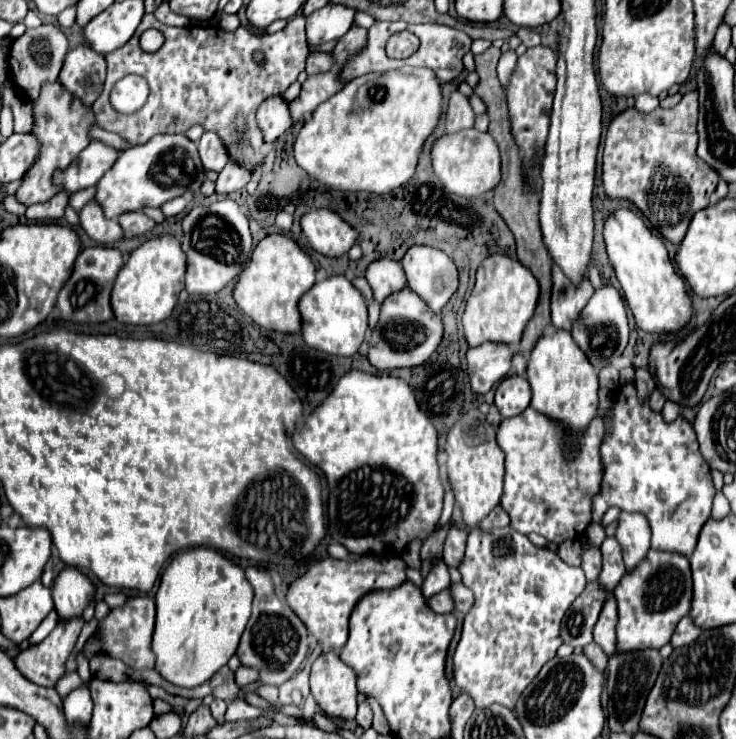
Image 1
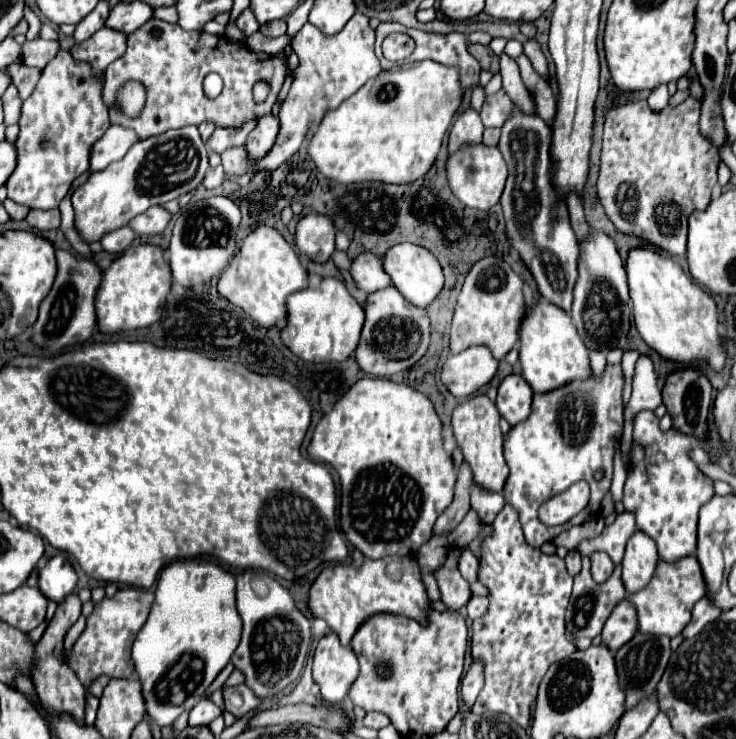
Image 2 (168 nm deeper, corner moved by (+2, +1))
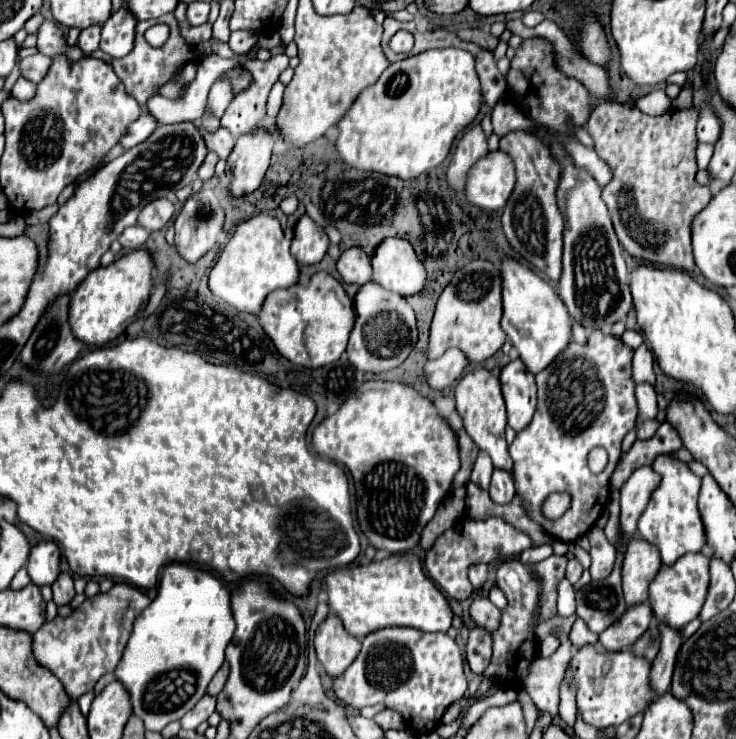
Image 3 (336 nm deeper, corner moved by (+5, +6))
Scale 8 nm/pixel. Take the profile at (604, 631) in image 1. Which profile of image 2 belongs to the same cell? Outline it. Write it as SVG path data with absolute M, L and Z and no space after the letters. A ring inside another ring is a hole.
M621 600L613 608L611 616L607 618L603 626L603 632L601 632L603 644L611 652L615 652L625 642L629 642L635 632L637 632L637 612L633 612L633 606L627 604L627 600Z

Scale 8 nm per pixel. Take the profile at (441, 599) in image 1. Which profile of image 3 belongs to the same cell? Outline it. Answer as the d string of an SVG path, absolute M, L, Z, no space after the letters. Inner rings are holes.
M462 517L452 529L444 531L434 541L434 545L426 551L424 567L430 575L430 579L436 581L442 591L446 591L456 601L466 601L474 593L474 587L468 581L468 567L470 565L492 563L492 561L508 561L508 559L520 557L520 553L530 549L530 547L534 547L532 539L500 517L490 517L484 521Z

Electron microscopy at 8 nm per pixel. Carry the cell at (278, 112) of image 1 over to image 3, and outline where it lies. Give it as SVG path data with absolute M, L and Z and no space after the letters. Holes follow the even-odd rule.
M262 127L254 133L246 133L236 139L236 145L228 155L226 165L226 177L230 179L230 197L244 197L262 185L264 173L270 163L272 145L274 135L270 133L270 129Z

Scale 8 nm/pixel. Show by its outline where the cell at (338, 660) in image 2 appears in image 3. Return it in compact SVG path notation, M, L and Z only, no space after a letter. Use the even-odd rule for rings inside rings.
M328 615L318 625L314 645L318 659L330 677L342 675L342 671L346 671L360 651L360 641L344 629L336 615Z

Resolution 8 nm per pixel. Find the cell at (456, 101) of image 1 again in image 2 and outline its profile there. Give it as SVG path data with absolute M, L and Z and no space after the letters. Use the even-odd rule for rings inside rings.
M463 108L455 114L453 126L449 130L449 152L455 152L463 142L481 142L483 124L475 108Z

